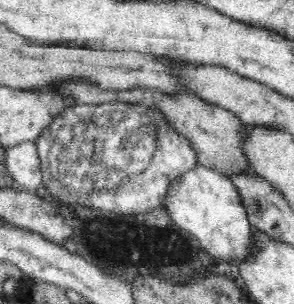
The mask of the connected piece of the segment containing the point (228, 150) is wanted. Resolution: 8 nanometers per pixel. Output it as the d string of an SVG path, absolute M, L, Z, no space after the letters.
M72 80L58 87L60 93L64 93L66 97L74 95L76 104L94 104L103 103L120 99L128 103L142 103L148 107L155 107L164 111L170 119L170 125L184 135L190 141L190 145L196 151L198 164L208 167L208 169L216 170L218 173L226 177L242 177L243 175L252 175L256 179L263 179L250 163L246 149L244 149L244 140L246 140L246 132L249 125L245 125L240 117L232 111L222 108L220 105L204 101L198 96L187 96L184 94L176 94L175 96L167 96L159 92L143 92L143 90L124 90L123 92L109 92L109 90L100 90L95 84L84 82L83 80Z

